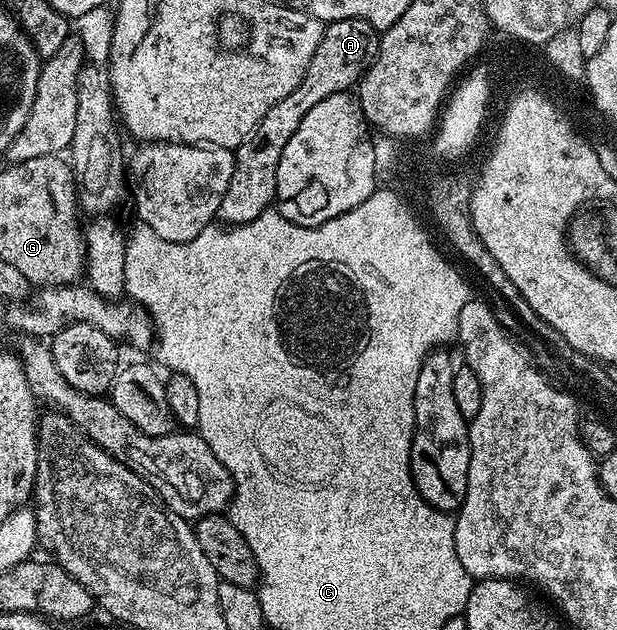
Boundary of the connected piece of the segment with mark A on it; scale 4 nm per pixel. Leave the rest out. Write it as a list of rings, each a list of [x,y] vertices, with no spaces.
[[[342,19],[324,26],[321,45],[317,45],[317,53],[313,53],[313,61],[309,61],[309,69],[305,69],[301,85],[297,85],[289,97],[281,97],[281,101],[277,101],[277,105],[273,105],[273,109],[261,117],[251,136],[234,148],[233,178],[229,180],[229,189],[225,189],[225,197],[221,197],[218,213],[218,218],[224,224],[253,221],[275,203],[277,161],[281,161],[281,153],[285,153],[289,137],[293,137],[302,118],[319,101],[334,94],[350,92],[358,84],[368,65],[375,61],[379,51],[379,36],[378,30],[359,19]]]

